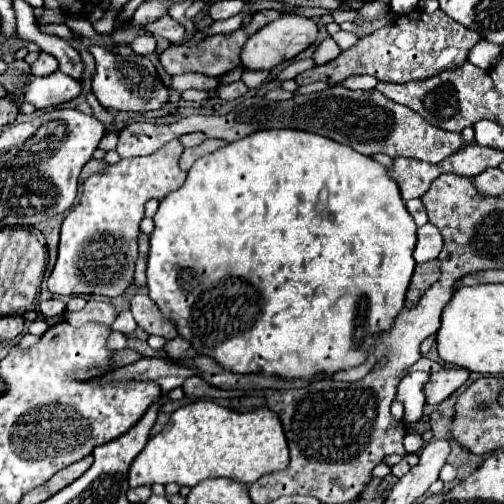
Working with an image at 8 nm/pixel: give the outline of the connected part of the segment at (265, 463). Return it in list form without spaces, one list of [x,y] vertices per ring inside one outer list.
[[[196,401],[176,409],[170,415],[166,429],[146,443],[146,447],[138,453],[138,457],[130,465],[128,485],[140,487],[140,485],[154,485],[154,483],[160,483],[160,485],[178,483],[180,487],[194,487],[196,483],[204,479],[214,479],[214,477],[228,477],[244,485],[252,485],[266,473],[286,469],[288,461],[290,459],[288,459],[286,437],[284,437],[280,419],[274,411],[260,407],[254,411],[240,413],[220,407],[212,401]]]

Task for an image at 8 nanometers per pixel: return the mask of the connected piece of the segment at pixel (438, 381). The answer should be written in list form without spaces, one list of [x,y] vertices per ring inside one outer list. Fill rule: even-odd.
[[[442,369],[430,375],[430,381],[424,385],[428,405],[440,405],[448,399],[458,387],[462,387],[468,379],[470,371],[466,369]]]

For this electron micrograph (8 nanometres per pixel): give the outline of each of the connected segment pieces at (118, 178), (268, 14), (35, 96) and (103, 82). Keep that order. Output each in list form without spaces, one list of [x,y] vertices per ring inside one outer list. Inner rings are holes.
[[[172,139],[152,155],[120,159],[84,181],[80,203],[72,207],[62,223],[58,261],[48,277],[48,289],[52,293],[118,297],[126,291],[132,283],[138,257],[136,239],[140,221],[144,219],[144,203],[148,199],[162,199],[184,183],[186,173],[178,167],[182,151],[180,141]]]
[[[268,9],[268,11],[258,11],[252,15],[252,21],[244,27],[240,27],[234,33],[228,35],[210,35],[206,37],[202,43],[194,45],[194,47],[186,47],[186,45],[170,45],[162,55],[160,55],[160,63],[164,67],[164,71],[168,75],[182,75],[182,73],[202,73],[206,77],[222,77],[224,73],[232,71],[234,67],[240,65],[240,49],[244,47],[246,39],[252,37],[258,29],[262,29],[264,25],[268,25],[270,21],[276,21],[282,13],[276,9]]]
[[[56,71],[46,77],[38,75],[26,75],[24,81],[24,95],[22,99],[26,103],[32,103],[36,109],[44,107],[56,107],[60,103],[66,103],[74,97],[78,97],[82,91],[80,81]]]
[[[90,45],[88,51],[96,59],[96,73],[92,77],[92,93],[96,95],[102,107],[116,109],[116,111],[148,113],[148,111],[160,109],[168,101],[170,89],[162,85],[154,65],[146,57],[140,57],[140,55],[122,57],[100,45]]]

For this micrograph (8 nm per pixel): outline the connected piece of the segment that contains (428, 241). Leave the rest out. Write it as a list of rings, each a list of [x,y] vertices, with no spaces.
[[[426,223],[424,227],[418,229],[414,259],[416,259],[416,263],[426,263],[426,261],[438,259],[440,251],[442,251],[442,235],[434,225]]]

